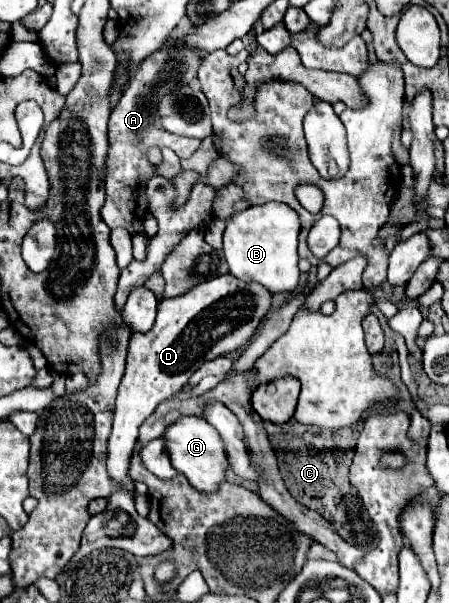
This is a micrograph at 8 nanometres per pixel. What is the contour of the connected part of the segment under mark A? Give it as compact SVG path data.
M175 42L175 46L163 46L161 50L147 56L139 68L131 74L121 100L111 110L109 118L109 152L105 158L107 176L105 176L105 204L101 208L101 218L109 228L125 228L131 236L143 234L145 226L143 218L149 212L149 206L141 206L145 200L141 198L141 192L145 184L157 176L151 162L147 160L147 150L151 146L157 148L171 148L179 158L189 158L197 148L197 138L185 138L171 134L157 126L157 104L163 96L173 94L177 84L189 84L193 78L197 78L197 68L201 64L201 58L205 54L197 48L185 46L181 42Z

